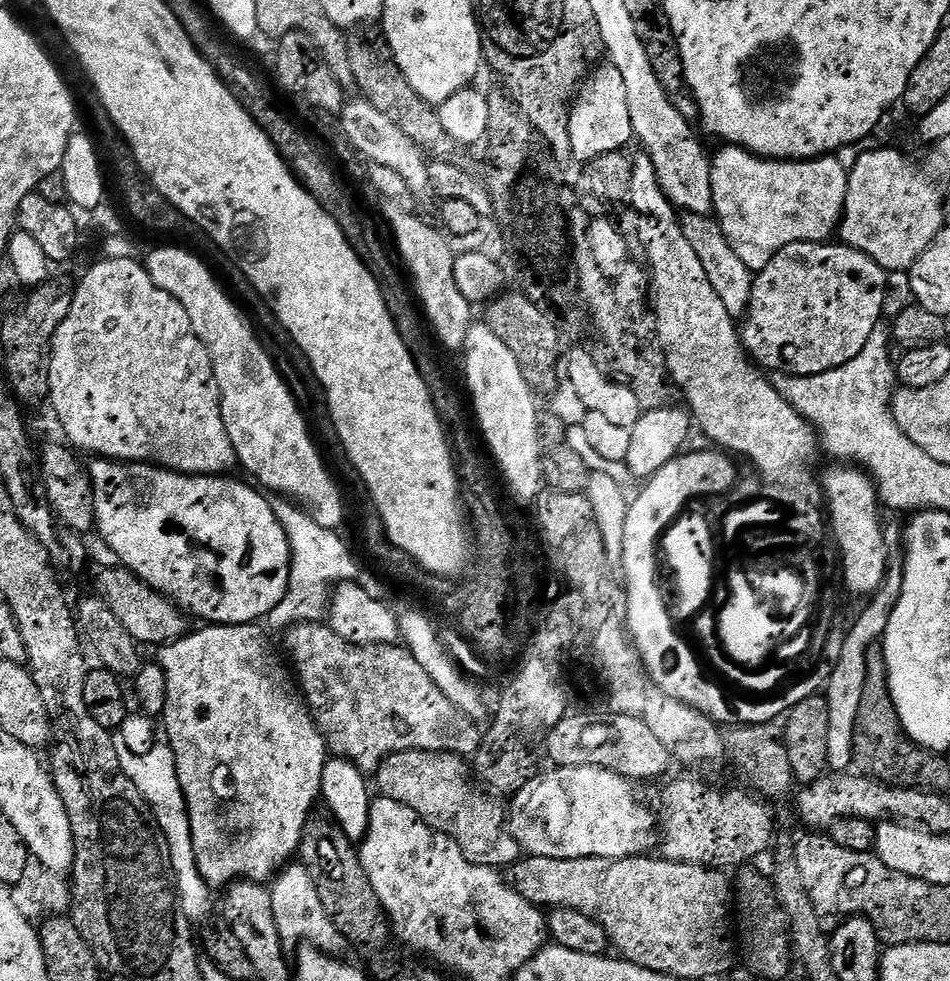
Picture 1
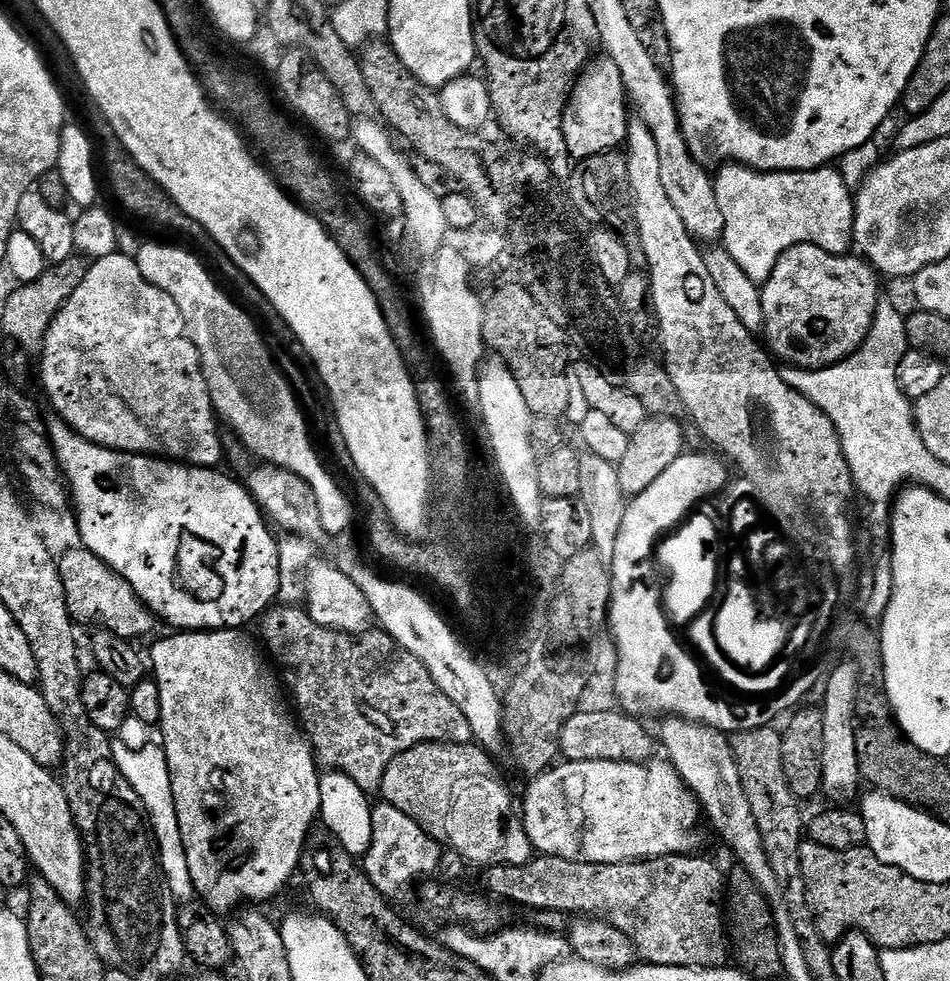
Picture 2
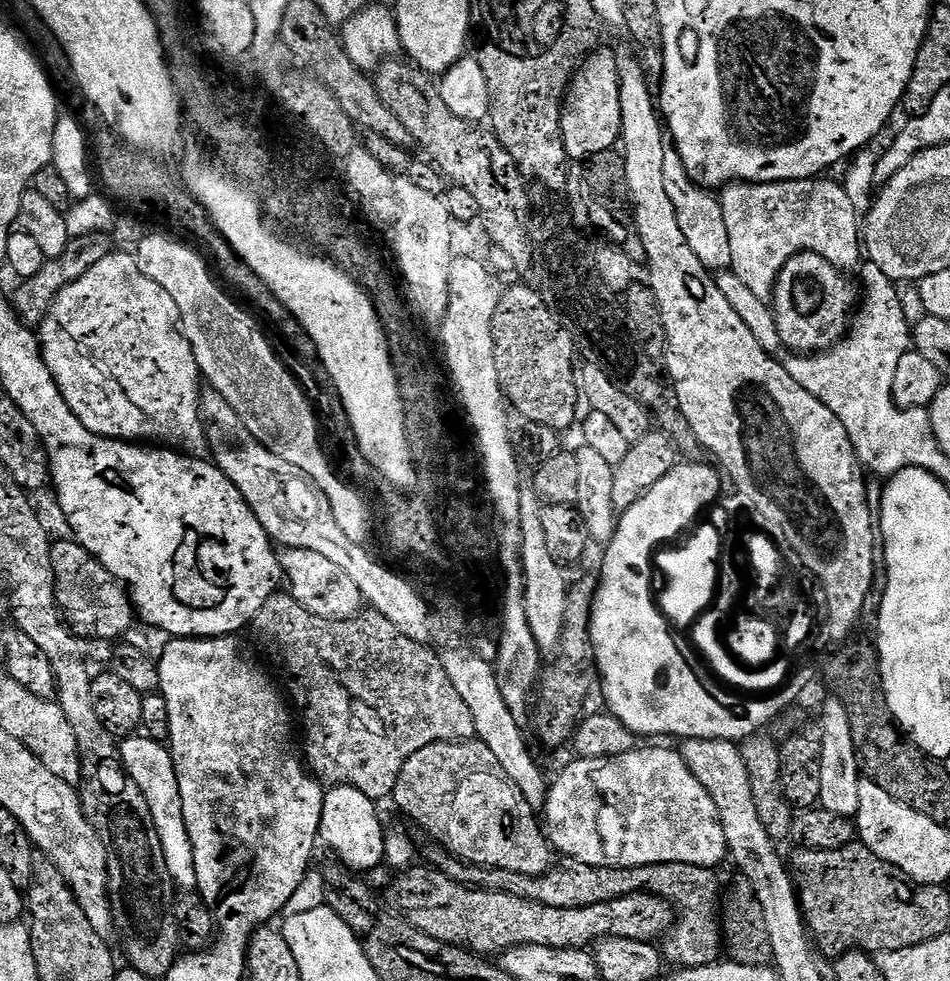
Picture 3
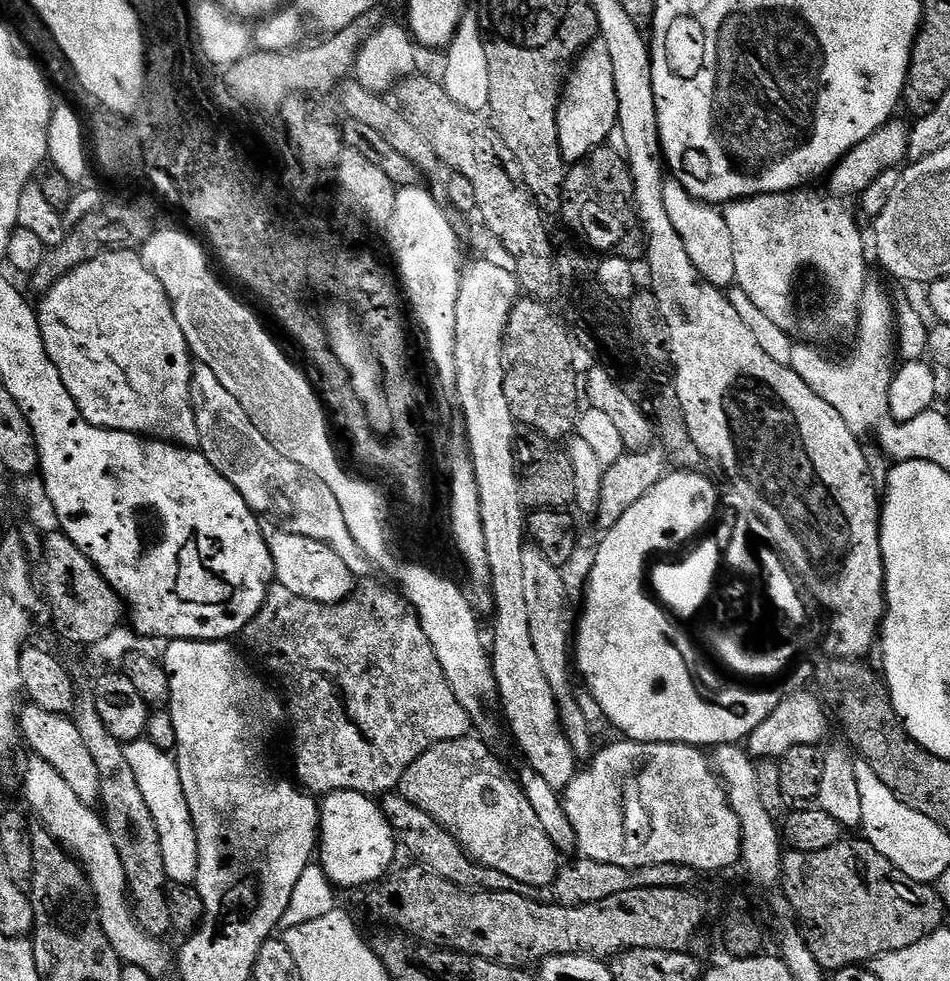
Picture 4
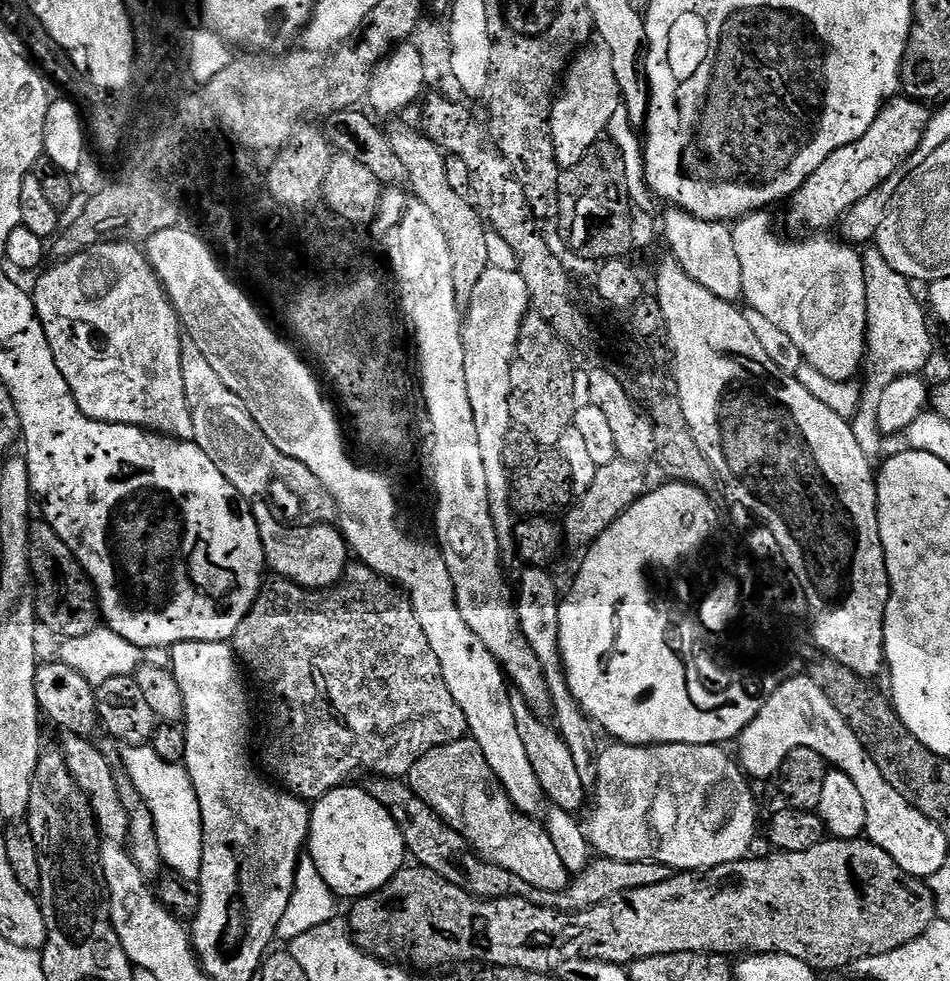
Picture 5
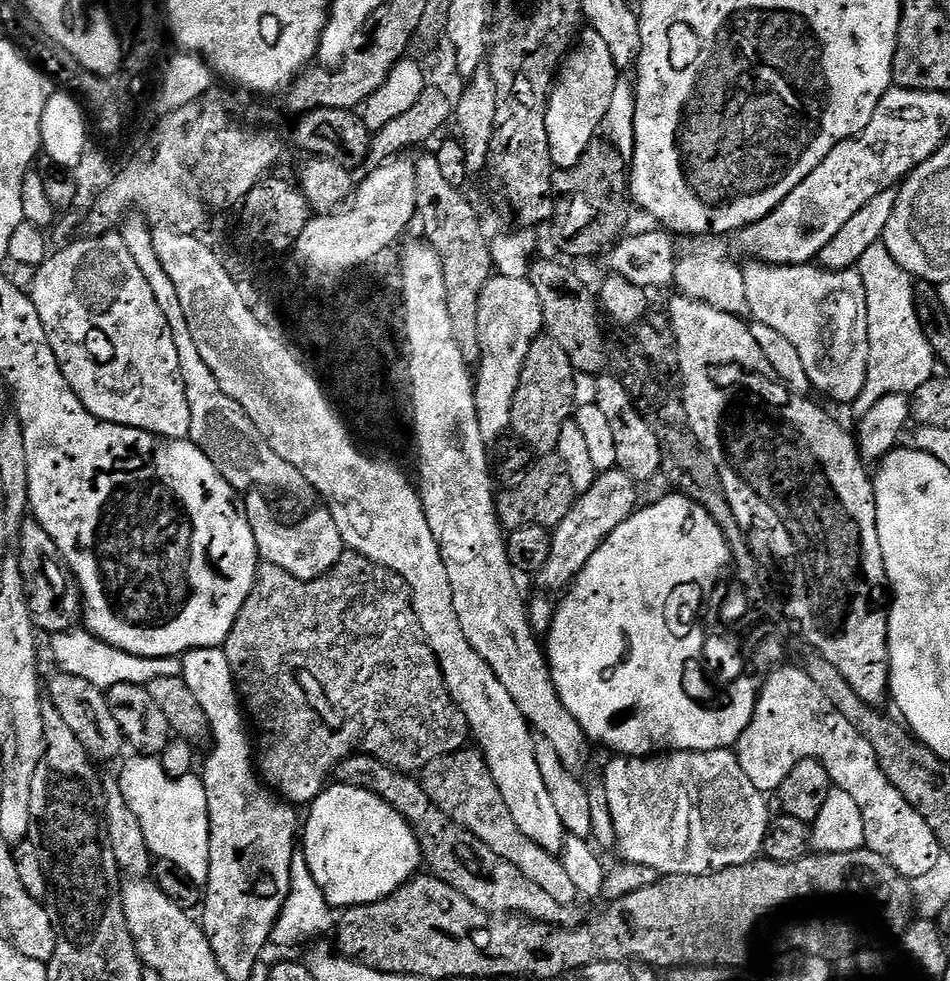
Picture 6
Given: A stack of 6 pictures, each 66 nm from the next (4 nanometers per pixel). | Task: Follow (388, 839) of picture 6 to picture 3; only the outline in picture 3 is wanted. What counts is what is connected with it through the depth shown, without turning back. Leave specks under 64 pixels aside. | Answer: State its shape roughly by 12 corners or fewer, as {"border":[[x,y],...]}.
{"border":[[347,786],[327,789],[323,843],[356,874],[385,863],[377,805]]}

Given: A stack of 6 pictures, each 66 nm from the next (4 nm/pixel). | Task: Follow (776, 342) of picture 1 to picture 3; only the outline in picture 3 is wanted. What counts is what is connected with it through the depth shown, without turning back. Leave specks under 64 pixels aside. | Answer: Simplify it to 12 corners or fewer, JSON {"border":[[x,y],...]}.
{"border":[[813,252],[782,266],[770,307],[789,353],[848,335],[858,288]]}

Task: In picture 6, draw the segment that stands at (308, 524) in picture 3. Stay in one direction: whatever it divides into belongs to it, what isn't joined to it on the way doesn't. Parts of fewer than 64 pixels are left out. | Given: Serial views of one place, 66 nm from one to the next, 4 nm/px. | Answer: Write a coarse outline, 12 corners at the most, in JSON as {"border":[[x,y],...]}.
{"border":[[160,258],[139,262],[178,349],[189,440],[238,492],[318,494],[218,384]]}

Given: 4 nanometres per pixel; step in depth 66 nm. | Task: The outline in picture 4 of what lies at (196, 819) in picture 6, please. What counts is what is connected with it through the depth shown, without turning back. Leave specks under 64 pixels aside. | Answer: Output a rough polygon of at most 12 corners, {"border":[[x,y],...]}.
{"border":[[123,747],[158,826],[162,862],[193,883],[198,842],[175,759]]}

